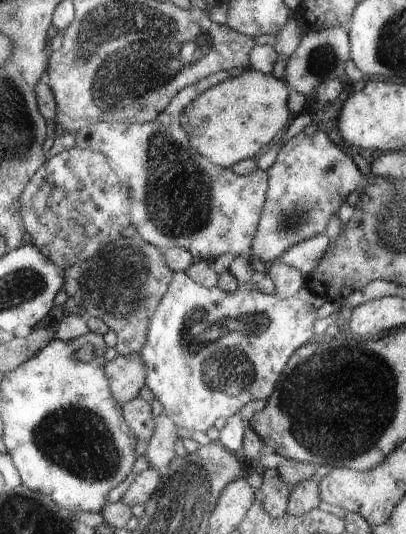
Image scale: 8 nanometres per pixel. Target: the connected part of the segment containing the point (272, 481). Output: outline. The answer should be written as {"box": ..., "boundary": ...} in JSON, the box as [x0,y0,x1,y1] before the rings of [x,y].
{"box":[254,469,290,517],"boundary":[[[265,469],[261,478],[260,488],[254,491],[254,502],[259,503],[269,517],[285,515],[290,486],[277,477],[275,469]]]}

